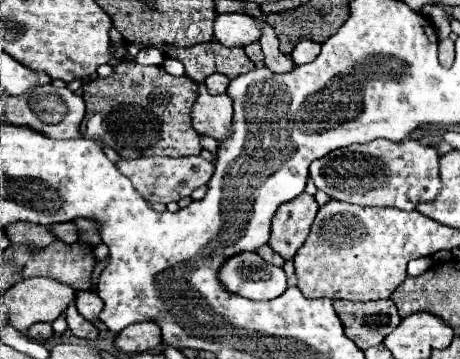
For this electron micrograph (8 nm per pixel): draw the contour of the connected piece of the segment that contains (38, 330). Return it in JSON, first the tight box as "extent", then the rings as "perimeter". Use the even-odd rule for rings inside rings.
{"extent":[28,323,54,341],"perimeter":[[[38,323],[38,325],[32,325],[30,329],[28,329],[28,337],[30,339],[34,339],[34,341],[46,341],[46,339],[50,339],[50,335],[52,335],[54,331],[52,331],[52,325],[50,323]]]}

